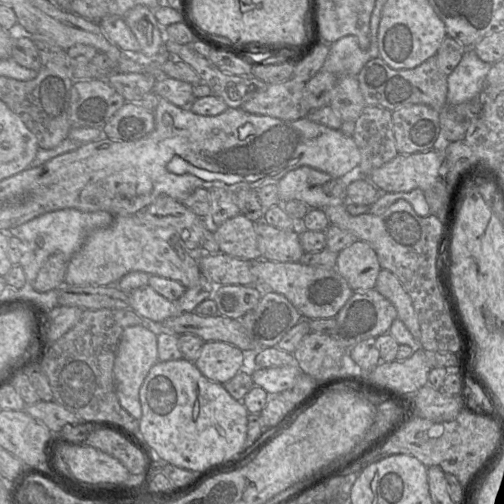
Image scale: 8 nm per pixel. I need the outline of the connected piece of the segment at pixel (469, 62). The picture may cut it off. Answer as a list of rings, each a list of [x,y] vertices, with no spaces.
[[[467,48],[455,70],[447,77],[447,103],[458,105],[477,99],[485,88],[492,64],[482,61],[474,48]]]

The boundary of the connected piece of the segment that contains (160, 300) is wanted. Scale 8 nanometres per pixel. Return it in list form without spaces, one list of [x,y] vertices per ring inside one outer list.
[[[149,285],[133,290],[129,293],[129,298],[130,308],[153,324],[162,323],[165,319],[182,313],[176,302],[163,297]]]

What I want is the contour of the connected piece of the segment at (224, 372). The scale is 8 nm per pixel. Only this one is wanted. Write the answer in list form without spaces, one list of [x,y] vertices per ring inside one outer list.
[[[207,341],[194,363],[205,377],[224,384],[245,365],[246,353],[223,341]]]

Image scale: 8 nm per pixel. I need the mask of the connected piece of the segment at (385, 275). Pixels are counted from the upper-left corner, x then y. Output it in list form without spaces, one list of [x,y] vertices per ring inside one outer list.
[[[381,269],[374,289],[394,305],[398,318],[405,324],[413,337],[419,340],[421,331],[412,300],[397,276],[388,269]]]

